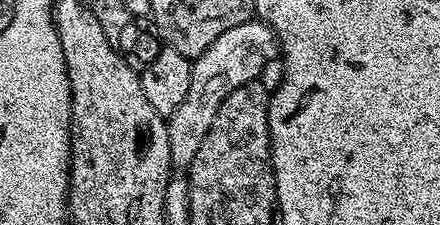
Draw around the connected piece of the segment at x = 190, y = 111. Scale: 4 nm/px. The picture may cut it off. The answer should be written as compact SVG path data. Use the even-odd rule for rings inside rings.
M252 19L221 33L199 58L192 60L191 86L187 89L187 97L183 97L179 109L175 109L175 113L168 116L167 119L171 161L174 168L187 169L192 165L195 161L195 153L199 153L199 145L203 145L203 137L207 137L207 129L211 129L211 121L215 121L215 117L219 114L219 105L223 105L223 101L231 93L235 93L235 89L248 83L258 82L264 66L272 59L278 58L279 50L280 43L278 43L272 27L262 20Z

